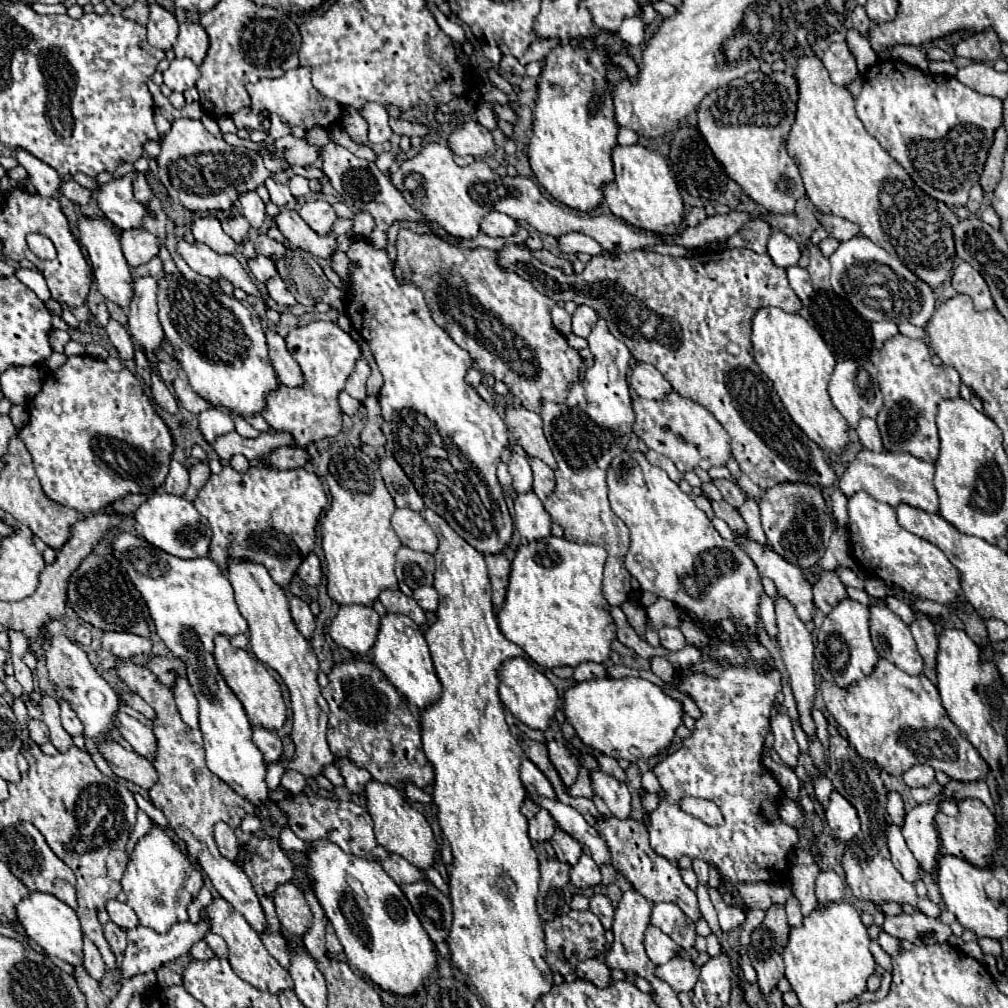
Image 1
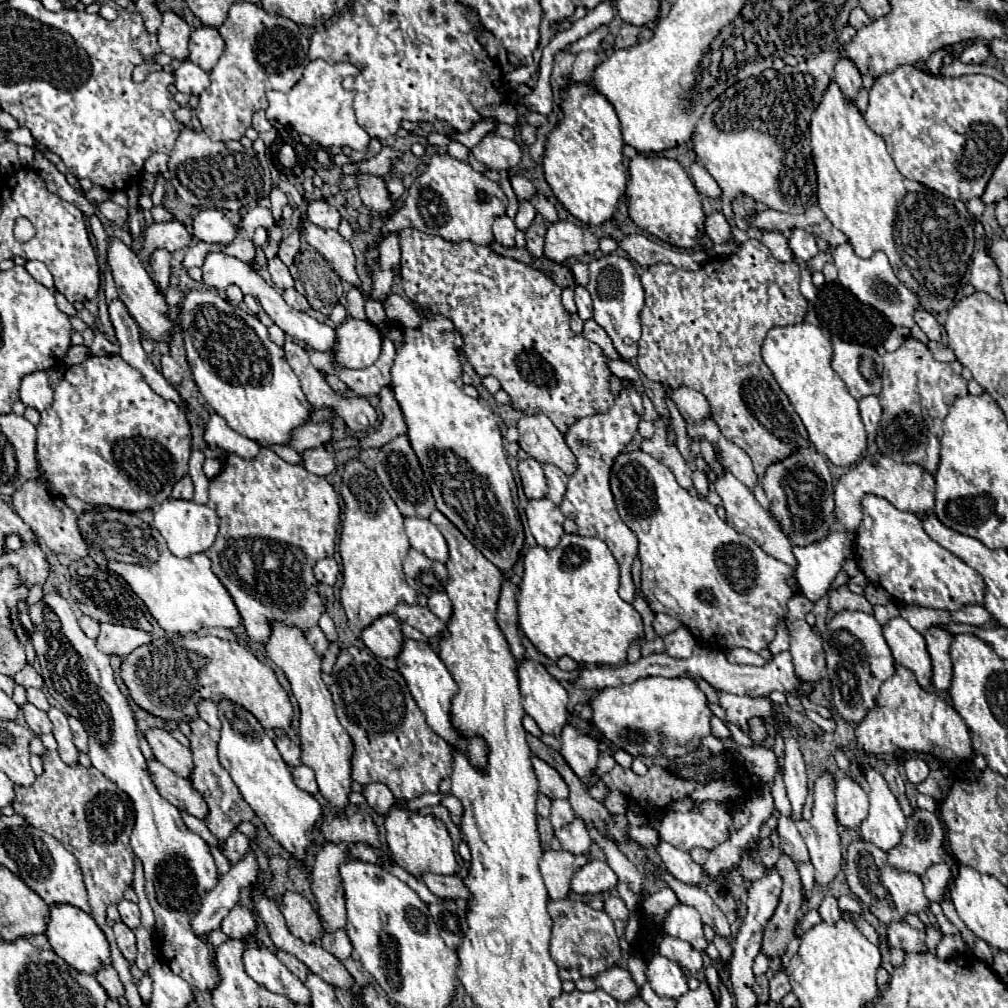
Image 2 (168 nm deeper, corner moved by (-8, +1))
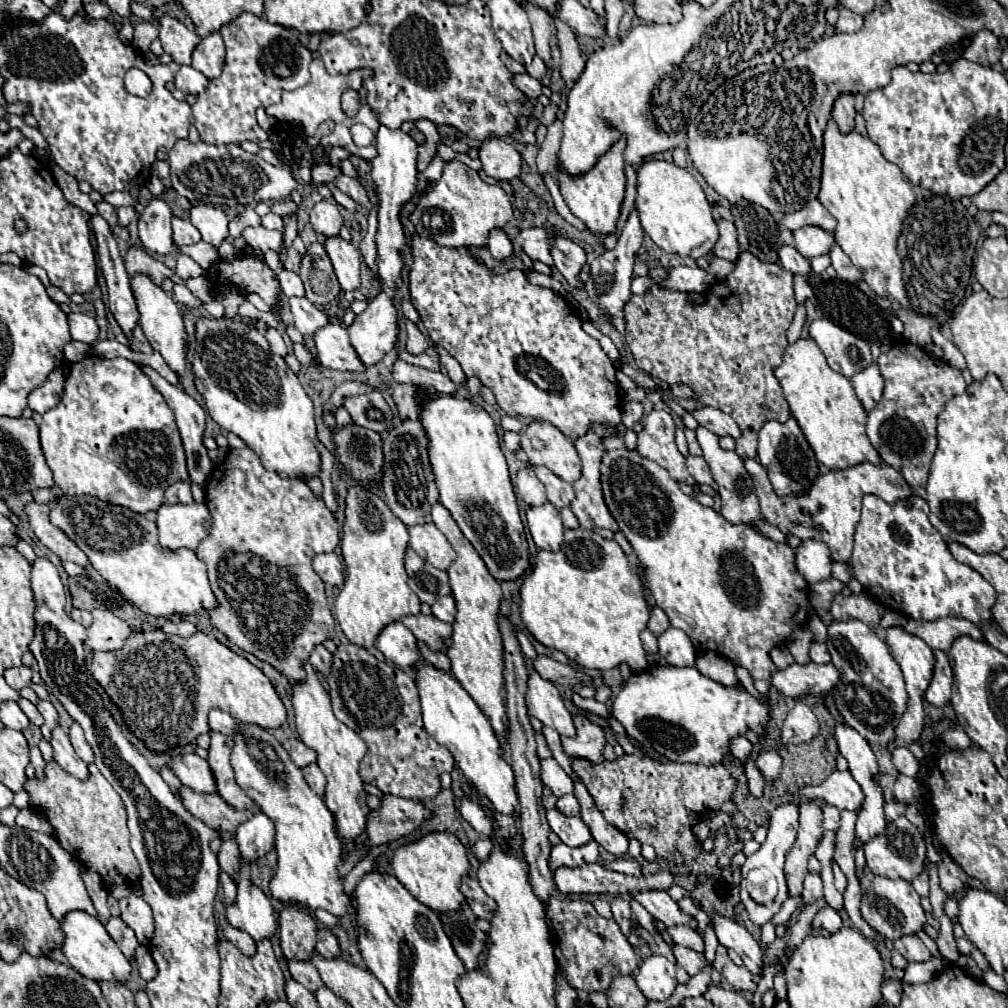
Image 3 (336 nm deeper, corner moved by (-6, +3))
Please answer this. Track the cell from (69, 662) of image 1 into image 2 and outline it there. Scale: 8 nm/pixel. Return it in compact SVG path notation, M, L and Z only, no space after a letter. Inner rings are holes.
M54 588L40 602L32 604L28 614L34 622L32 644L50 696L64 708L64 712L68 712L68 716L78 718L86 728L90 736L88 756L92 766L124 790L134 804L136 824L130 836L130 846L144 866L146 892L156 916L154 930L158 954L170 970L184 978L194 990L212 992L220 984L218 968L212 964L208 942L196 936L190 928L190 922L200 908L200 900L218 880L210 846L184 824L180 810L164 800L154 786L146 758L138 746L138 732L130 704L114 682L110 658L82 632L70 604Z

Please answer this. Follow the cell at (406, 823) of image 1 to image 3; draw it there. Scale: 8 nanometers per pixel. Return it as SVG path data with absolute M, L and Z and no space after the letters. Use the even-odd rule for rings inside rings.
M444 830L428 832L416 842L400 846L392 860L390 860L394 876L412 892L414 898L418 898L422 904L430 906L434 912L456 912L460 910L460 904L464 902L462 892L458 890L460 878L468 872L468 858L466 848L460 844L460 840Z

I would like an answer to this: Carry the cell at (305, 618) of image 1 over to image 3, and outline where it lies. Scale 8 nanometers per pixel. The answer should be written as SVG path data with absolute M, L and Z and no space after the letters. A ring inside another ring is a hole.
M318 644L318 646L314 646L314 650L312 650L312 654L310 654L310 664L312 664L318 672L328 674L328 672L330 672L330 666L332 666L332 654L330 654L322 644Z

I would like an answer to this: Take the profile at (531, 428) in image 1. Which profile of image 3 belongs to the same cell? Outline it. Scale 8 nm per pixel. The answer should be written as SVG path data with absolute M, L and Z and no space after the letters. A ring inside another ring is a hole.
M530 422L522 432L520 432L520 438L522 438L522 450L528 454L528 462L532 466L546 466L550 468L556 476L560 476L562 480L566 482L574 482L580 478L580 456L572 444L570 438L566 438L556 426L552 426L550 422Z

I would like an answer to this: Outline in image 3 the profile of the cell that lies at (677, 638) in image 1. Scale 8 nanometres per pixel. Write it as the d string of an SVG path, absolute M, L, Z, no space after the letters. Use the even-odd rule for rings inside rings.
M668 628L664 634L658 636L658 648L672 666L694 666L694 646L682 630Z

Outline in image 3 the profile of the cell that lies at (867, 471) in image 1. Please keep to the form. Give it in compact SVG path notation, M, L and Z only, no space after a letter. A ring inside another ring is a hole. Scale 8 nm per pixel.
M744 458L744 466L754 480L756 496L760 500L764 518L772 526L780 528L784 534L790 532L790 534L798 536L800 540L812 538L812 540L826 542L832 550L832 560L838 560L838 562L850 560L852 546L854 546L854 528L860 520L860 506L862 506L862 498L866 494L876 494L890 504L906 502L908 498L914 496L912 486L902 478L902 474L898 470L894 470L888 464L874 466L870 462L862 462L862 464L856 464L852 468L830 470L828 474L822 474L822 476L816 478L816 482L808 490L808 494L786 496L786 498L778 498L774 494L772 484L766 476L766 470L762 468L762 464L758 460Z

